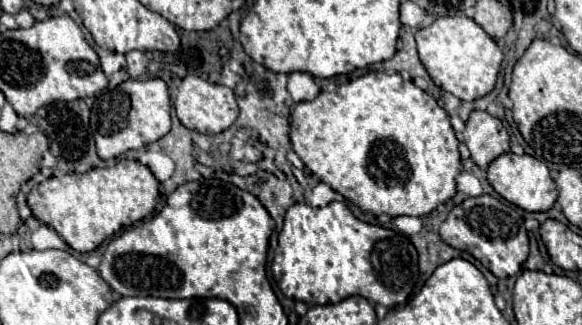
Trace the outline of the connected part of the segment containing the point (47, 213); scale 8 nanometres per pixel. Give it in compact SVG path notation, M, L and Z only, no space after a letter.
M128 159L103 162L103 168L77 164L75 172L58 169L27 196L33 216L55 228L55 232L77 252L93 252L119 230L147 218L153 214L159 198L159 182L147 166Z

